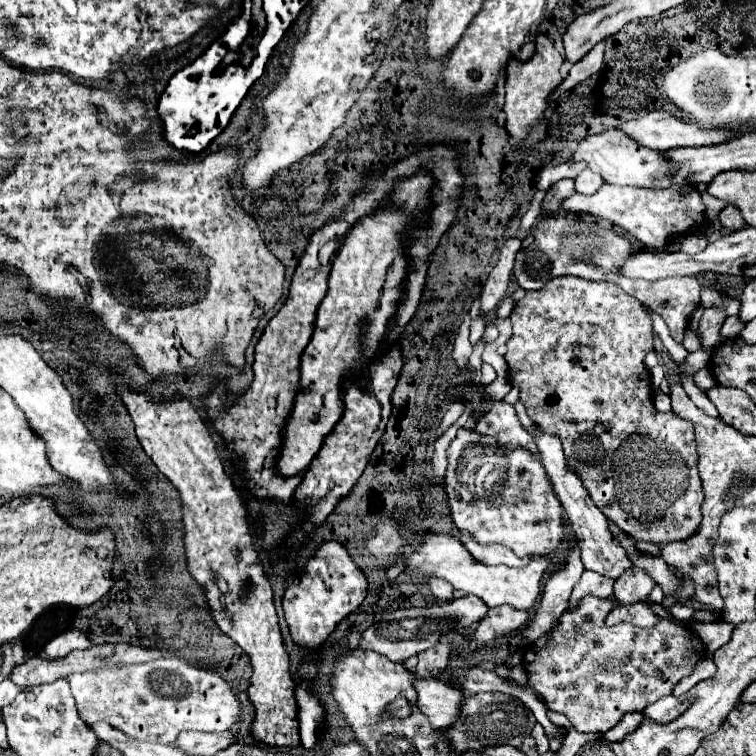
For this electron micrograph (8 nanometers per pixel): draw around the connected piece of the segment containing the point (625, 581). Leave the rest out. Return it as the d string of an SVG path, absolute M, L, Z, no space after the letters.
M631 563L631 567L619 575L619 579L615 579L615 597L621 603L637 603L637 601L645 601L653 589L653 579L647 575L647 571L643 571L641 567L635 567L635 563Z

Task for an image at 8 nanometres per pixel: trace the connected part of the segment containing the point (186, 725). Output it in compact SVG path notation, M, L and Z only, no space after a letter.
M163 657L141 665L127 667L101 667L99 671L85 671L83 675L69 675L71 693L77 701L79 717L93 725L97 721L105 721L115 729L127 733L139 741L153 743L173 743L181 731L227 731L235 721L241 719L241 705L237 697L231 693L229 685L215 673L189 665L177 657Z

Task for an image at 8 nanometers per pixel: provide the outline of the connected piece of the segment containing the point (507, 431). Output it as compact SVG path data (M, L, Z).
M493 399L489 405L491 407L487 407L485 415L473 417L475 431L479 431L481 435L501 435L499 439L509 447L523 445L529 451L537 453L537 445L533 437L527 433L527 429L521 425L521 421L517 419L513 405L509 405L505 399Z

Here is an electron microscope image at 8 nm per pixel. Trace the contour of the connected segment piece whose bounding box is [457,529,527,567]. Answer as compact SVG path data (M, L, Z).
M457 529L457 537L463 545L467 545L467 551L471 551L471 555L475 559L479 559L481 563L487 563L487 565L497 565L497 563L503 563L503 565L511 565L511 567L521 567L527 563L527 559L519 559L511 549L503 547L503 545L497 545L497 543L491 543L491 545L481 545L481 543L475 543L475 539L471 539L471 535L467 535L467 531L459 531Z

